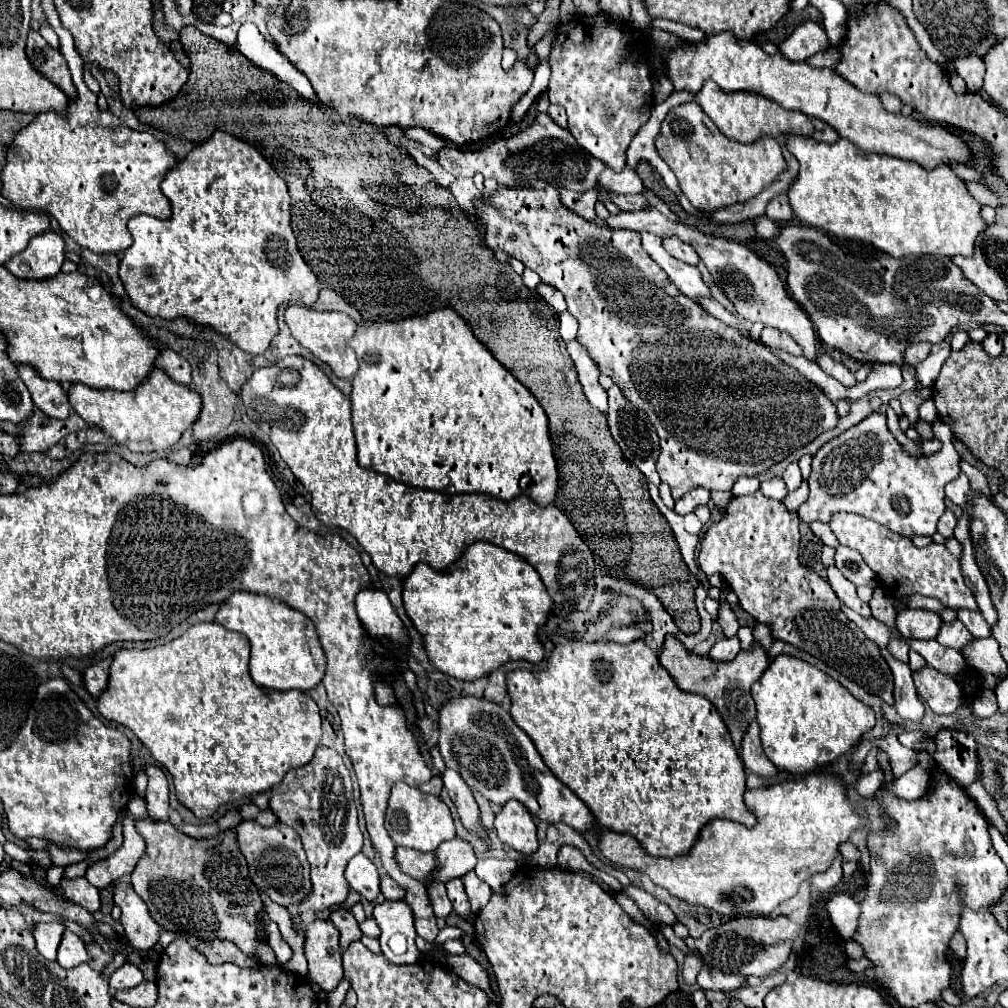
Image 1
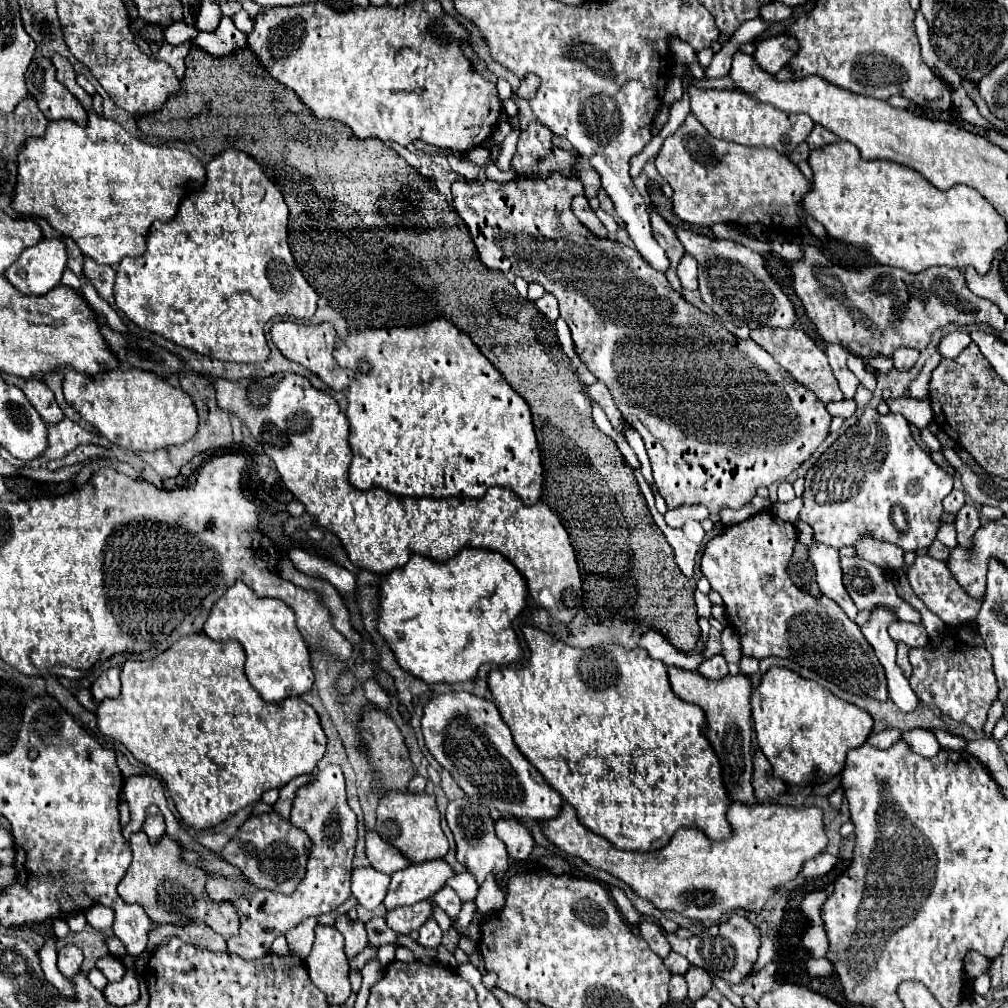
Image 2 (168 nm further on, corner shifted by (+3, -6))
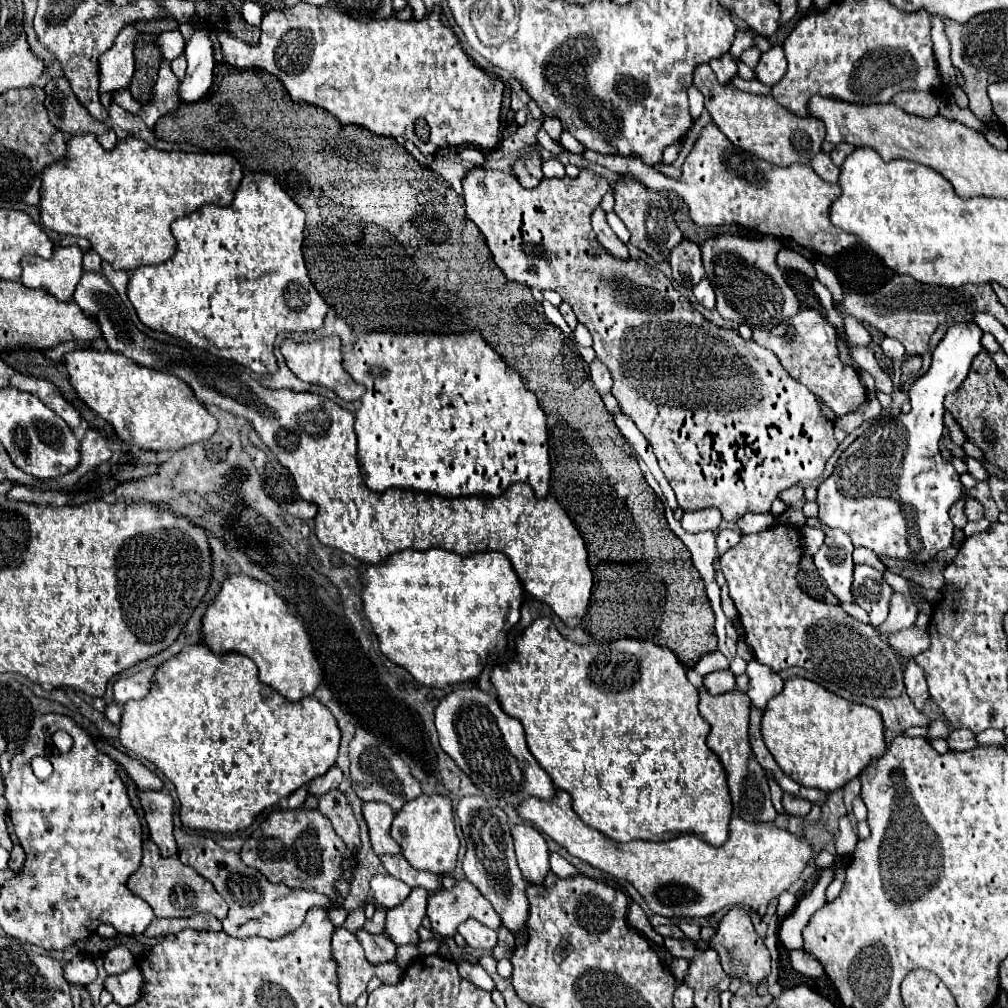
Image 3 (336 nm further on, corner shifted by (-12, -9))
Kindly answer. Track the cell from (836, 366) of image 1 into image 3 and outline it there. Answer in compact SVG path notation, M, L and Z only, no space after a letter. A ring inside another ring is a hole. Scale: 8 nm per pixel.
M800 309L796 317L782 321L772 331L754 329L752 339L758 345L774 351L774 355L780 359L782 367L790 373L790 377L806 385L806 389L810 389L818 399L822 399L828 407L832 407L836 417L856 411L868 399L868 393L862 387L856 369L842 363L838 357L838 347L836 347L838 331L816 309Z

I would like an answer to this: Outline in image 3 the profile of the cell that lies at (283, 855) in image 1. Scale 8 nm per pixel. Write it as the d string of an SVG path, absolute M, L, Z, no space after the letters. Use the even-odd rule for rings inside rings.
M300 807L270 813L244 841L240 857L248 867L256 867L272 883L284 883L290 889L314 889L328 897L336 897L334 885L344 877L344 857L352 857L352 853L348 853L328 817L318 809Z

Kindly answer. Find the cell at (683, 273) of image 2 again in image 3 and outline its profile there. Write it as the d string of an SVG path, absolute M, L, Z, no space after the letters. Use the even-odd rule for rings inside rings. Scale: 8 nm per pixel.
M702 279L702 281L694 287L694 297L696 297L698 303L704 305L706 309L714 309L714 307L716 307L714 289L710 287L710 281L708 281L708 279Z

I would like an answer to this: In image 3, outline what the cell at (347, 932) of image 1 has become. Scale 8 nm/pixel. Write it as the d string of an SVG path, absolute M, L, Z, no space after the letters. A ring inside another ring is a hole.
M360 929L356 933L360 945L366 951L366 959L372 965L380 965L386 961L394 961L396 959L396 945L386 937L386 935L370 935L364 929Z

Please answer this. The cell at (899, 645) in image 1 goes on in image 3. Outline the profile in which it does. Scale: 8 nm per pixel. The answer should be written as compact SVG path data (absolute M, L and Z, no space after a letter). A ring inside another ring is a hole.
M914 659L908 661L908 669L904 675L904 683L906 683L906 693L912 699L912 703L922 711L924 703L928 699L928 687L926 687L926 679L924 673L920 671L920 667L914 663Z

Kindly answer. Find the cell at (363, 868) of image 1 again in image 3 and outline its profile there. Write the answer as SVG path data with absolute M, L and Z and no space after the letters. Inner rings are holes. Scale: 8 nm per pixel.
M386 873L374 875L370 879L370 889L374 893L376 903L382 905L384 909L392 909L392 907L400 905L410 893L408 885L404 885L402 881L394 879L392 875L386 875Z

